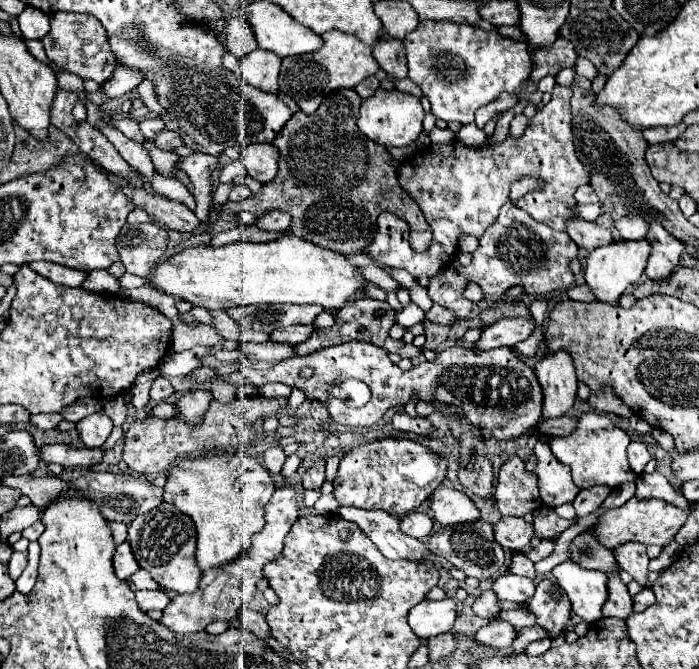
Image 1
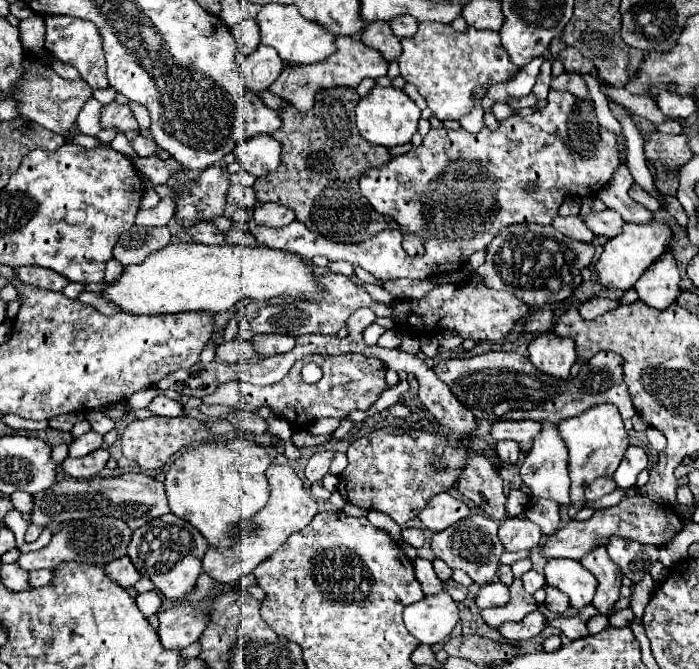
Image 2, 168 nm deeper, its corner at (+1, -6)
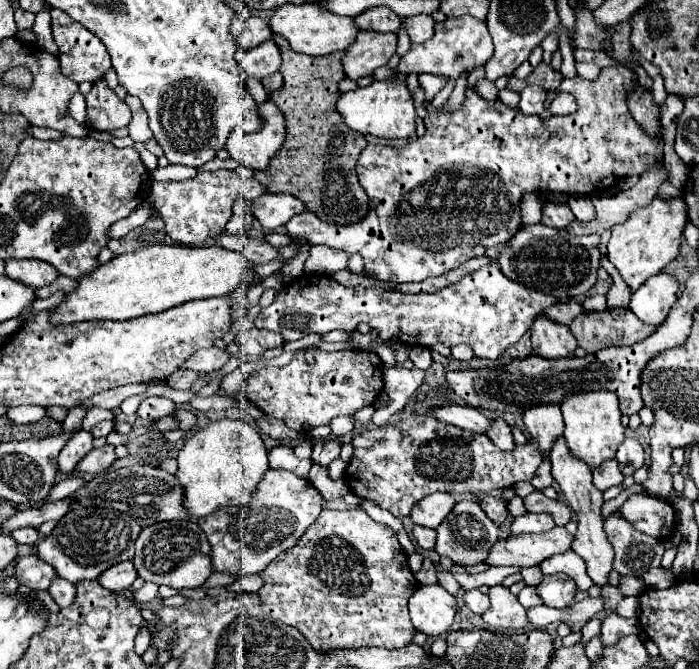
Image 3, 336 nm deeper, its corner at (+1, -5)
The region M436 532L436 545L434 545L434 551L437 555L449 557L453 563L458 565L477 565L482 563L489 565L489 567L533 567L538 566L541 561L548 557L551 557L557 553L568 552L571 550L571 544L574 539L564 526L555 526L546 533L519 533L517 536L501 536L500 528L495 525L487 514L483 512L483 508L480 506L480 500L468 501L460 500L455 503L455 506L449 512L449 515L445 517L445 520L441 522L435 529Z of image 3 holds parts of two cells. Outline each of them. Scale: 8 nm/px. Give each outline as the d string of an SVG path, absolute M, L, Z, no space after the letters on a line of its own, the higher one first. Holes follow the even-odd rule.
M460 500L435 529L436 545L434 551L437 555L449 557L453 563L458 565L477 565L482 563L492 549L493 544L501 538L501 532L498 525L495 525L487 514L483 512L480 506L480 500L468 501Z
M555 526L546 533L519 533L517 536L502 536L489 549L489 554L485 557L483 564L489 567L533 567L538 566L541 561L557 553L568 552L574 537L568 533L564 526Z

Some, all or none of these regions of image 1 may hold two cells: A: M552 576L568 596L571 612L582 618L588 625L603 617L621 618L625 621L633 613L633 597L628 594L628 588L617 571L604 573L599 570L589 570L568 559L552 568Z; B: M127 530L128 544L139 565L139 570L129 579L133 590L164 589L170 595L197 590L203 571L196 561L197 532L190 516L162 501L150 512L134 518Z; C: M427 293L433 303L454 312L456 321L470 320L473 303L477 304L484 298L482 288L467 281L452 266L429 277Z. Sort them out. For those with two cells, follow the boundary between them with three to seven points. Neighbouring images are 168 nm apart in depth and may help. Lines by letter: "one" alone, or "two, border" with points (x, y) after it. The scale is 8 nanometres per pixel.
A: two, border (606, 573), (606, 597), (601, 605), (603, 616)
B: two, border (139, 569), (145, 569), (159, 588)
C: two, border (468, 281), (462, 293), (469, 301), (473, 302)

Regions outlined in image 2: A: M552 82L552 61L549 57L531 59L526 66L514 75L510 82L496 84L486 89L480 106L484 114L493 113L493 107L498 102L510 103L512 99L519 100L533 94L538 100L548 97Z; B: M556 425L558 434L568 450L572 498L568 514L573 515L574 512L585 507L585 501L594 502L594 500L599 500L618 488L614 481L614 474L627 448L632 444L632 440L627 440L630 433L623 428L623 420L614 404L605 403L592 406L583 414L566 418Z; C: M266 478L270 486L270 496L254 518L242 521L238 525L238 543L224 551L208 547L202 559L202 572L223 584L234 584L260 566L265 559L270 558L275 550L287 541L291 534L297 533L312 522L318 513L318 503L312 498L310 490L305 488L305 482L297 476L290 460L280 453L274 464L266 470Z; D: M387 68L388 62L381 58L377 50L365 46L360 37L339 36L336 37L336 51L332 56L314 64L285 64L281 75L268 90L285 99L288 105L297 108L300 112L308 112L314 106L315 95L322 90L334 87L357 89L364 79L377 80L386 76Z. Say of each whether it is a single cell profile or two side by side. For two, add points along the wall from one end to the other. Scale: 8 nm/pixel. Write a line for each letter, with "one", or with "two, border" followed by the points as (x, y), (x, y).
A: two, border (545, 57), (540, 66), (538, 76), (534, 81), (532, 93)
B: two, border (613, 479), (611, 477), (597, 477), (583, 492), (586, 500)
C: one
D: one

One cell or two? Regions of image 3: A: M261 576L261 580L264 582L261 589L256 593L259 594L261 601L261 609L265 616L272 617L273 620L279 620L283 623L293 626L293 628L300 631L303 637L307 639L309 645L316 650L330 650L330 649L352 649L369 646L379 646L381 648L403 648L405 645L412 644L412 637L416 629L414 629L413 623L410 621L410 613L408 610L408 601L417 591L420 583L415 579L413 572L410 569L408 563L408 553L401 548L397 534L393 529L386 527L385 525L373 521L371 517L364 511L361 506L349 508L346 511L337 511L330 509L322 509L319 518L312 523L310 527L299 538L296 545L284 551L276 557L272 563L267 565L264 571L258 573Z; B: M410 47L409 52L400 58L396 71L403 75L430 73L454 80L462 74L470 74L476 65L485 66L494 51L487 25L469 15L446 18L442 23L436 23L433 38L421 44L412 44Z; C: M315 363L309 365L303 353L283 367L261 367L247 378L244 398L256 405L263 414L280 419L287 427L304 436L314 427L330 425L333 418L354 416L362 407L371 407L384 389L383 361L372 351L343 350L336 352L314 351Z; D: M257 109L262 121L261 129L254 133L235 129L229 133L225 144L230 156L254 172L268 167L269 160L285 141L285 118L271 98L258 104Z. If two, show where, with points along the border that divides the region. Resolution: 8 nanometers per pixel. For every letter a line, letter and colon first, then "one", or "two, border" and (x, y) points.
A: one
B: one
C: one
D: one

